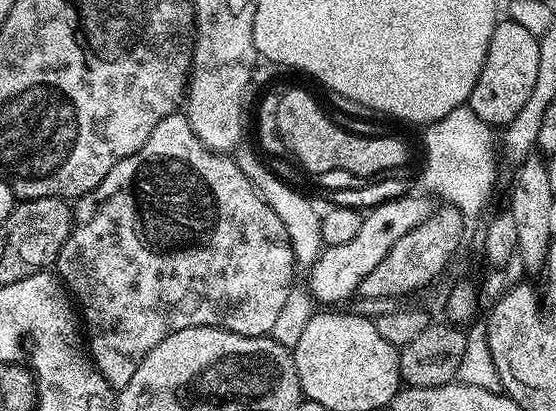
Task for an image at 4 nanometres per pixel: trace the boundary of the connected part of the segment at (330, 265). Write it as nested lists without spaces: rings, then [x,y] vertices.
[[[395,197],[392,201],[381,202],[376,209],[368,208],[354,239],[349,239],[349,243],[326,246],[317,263],[309,267],[308,273],[311,274],[305,282],[316,302],[323,304],[324,301],[327,304],[324,306],[333,307],[337,301],[347,301],[351,296],[354,298],[361,279],[365,279],[365,275],[369,275],[369,271],[373,271],[373,267],[377,267],[377,263],[381,263],[381,259],[389,255],[389,247],[393,247],[393,243],[397,243],[397,239],[401,239],[405,231],[413,231],[413,227],[429,219],[433,204],[430,201],[432,198],[427,197]]]

